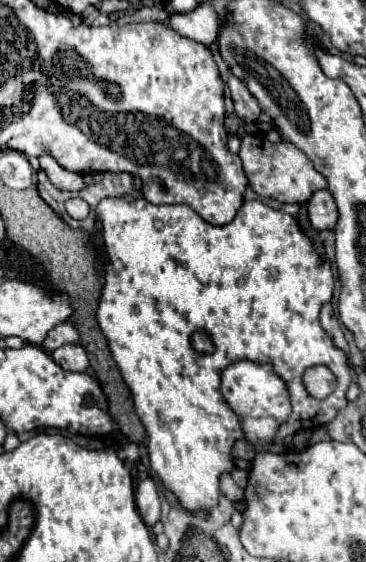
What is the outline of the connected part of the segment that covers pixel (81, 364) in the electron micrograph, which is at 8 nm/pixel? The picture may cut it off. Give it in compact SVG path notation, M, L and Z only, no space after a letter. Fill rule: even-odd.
M76 343L62 345L56 351L52 351L52 359L66 371L86 371L88 367L88 355Z

